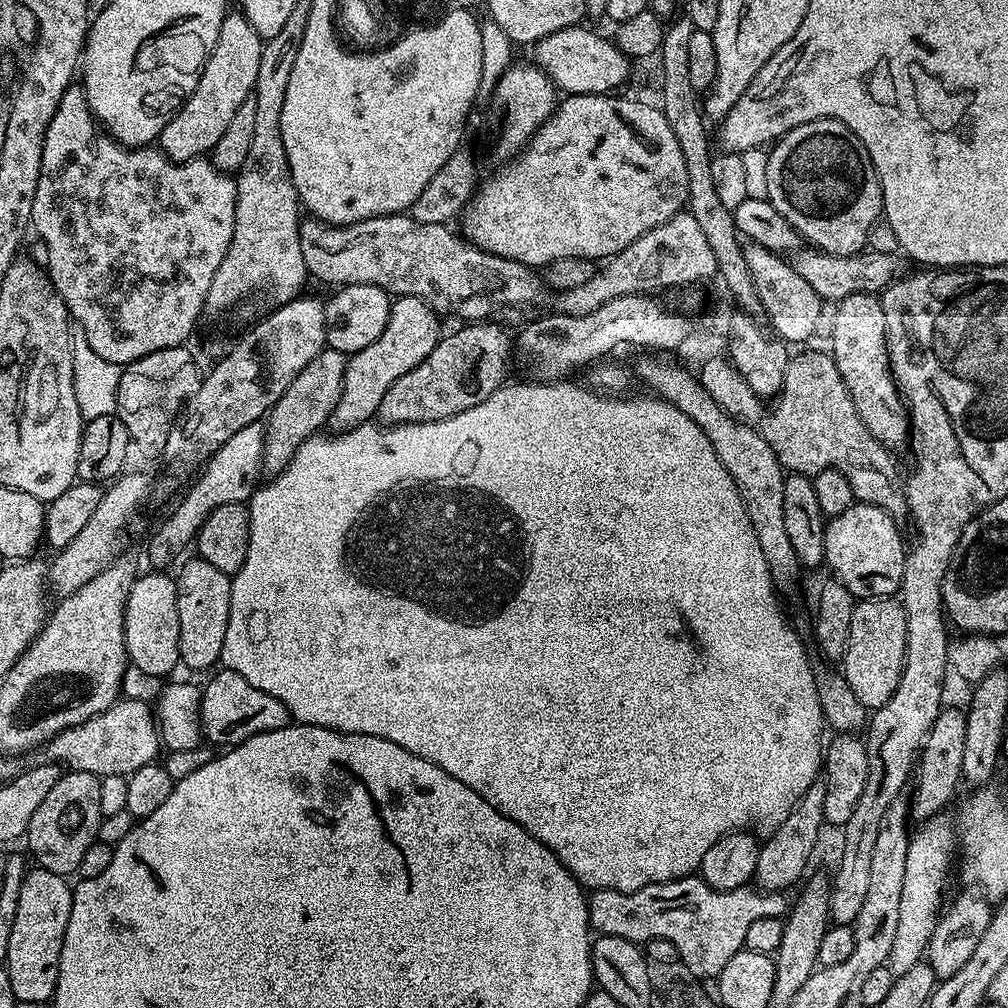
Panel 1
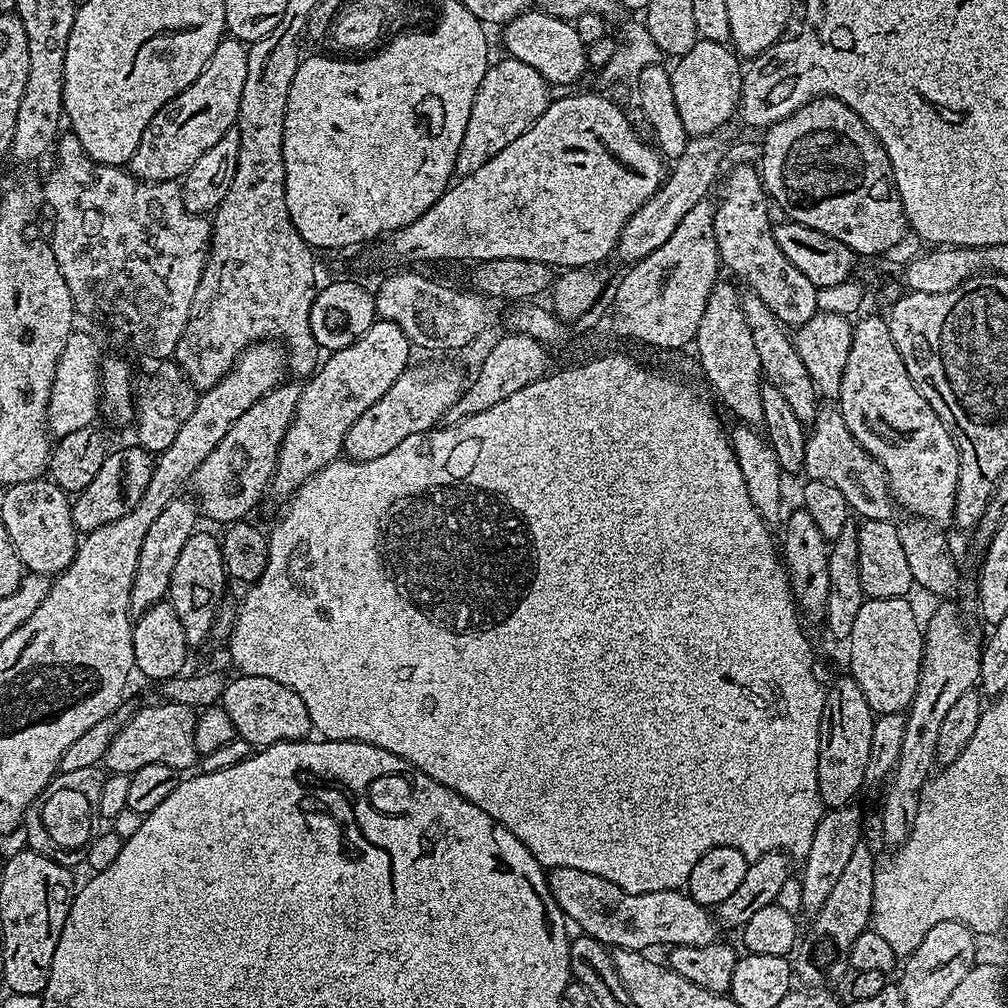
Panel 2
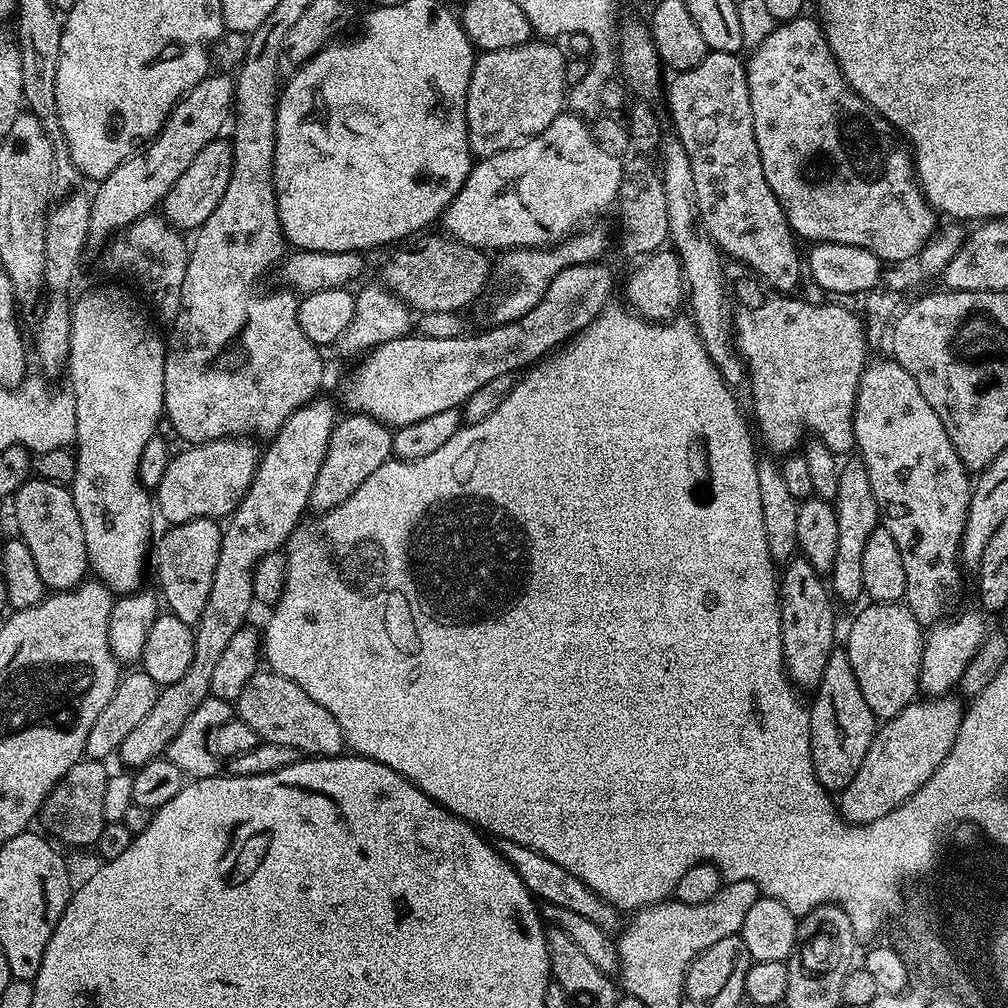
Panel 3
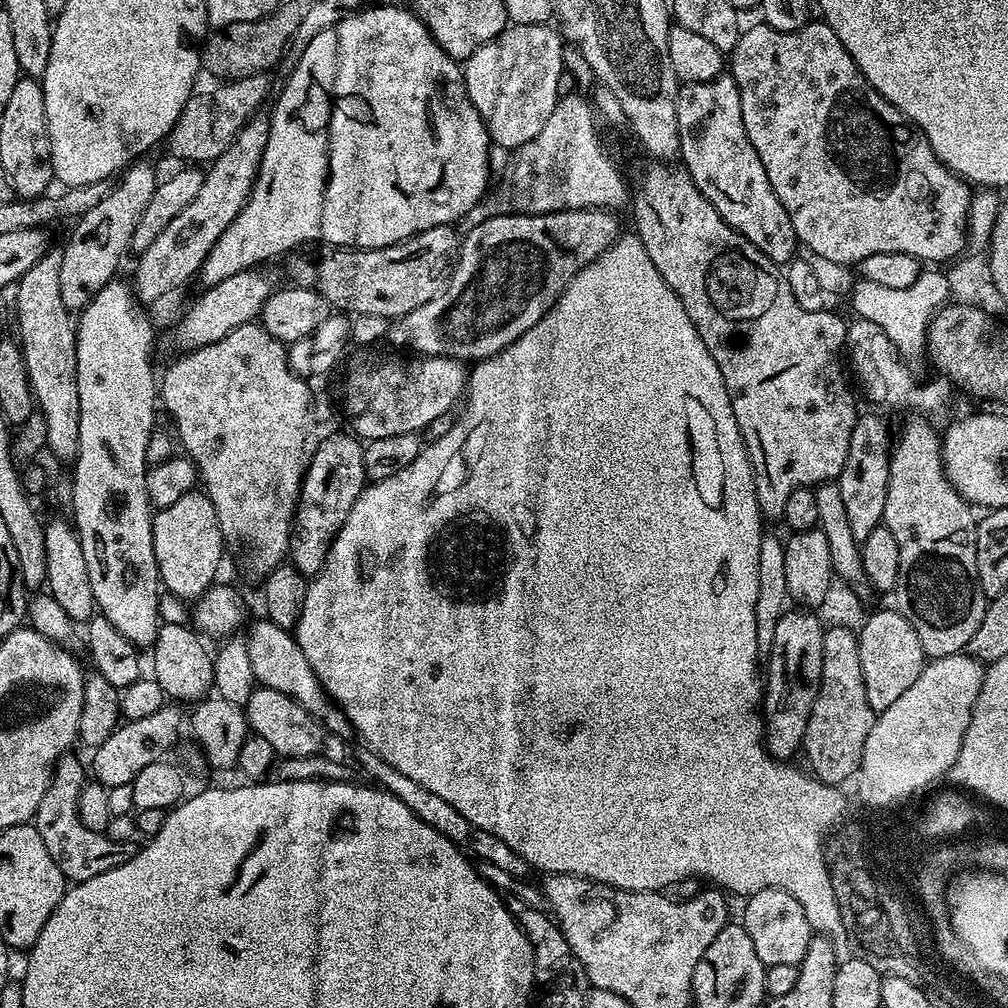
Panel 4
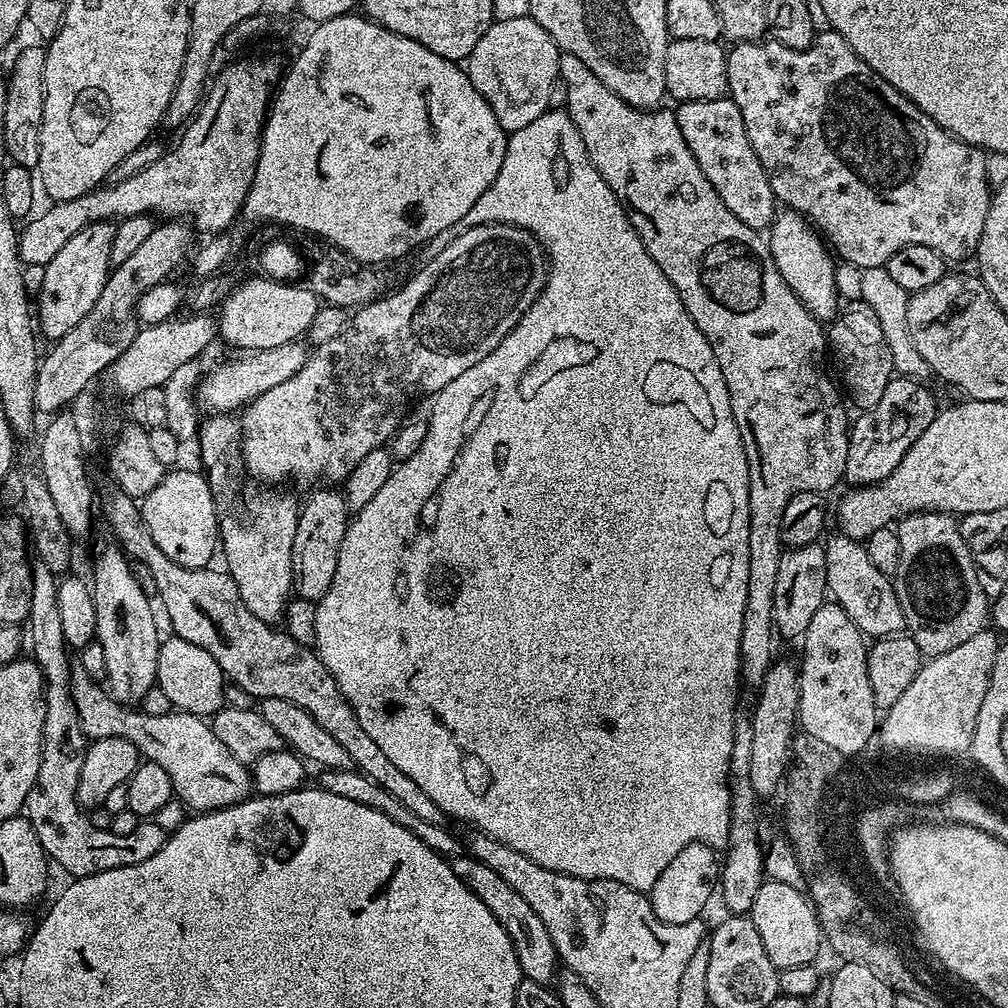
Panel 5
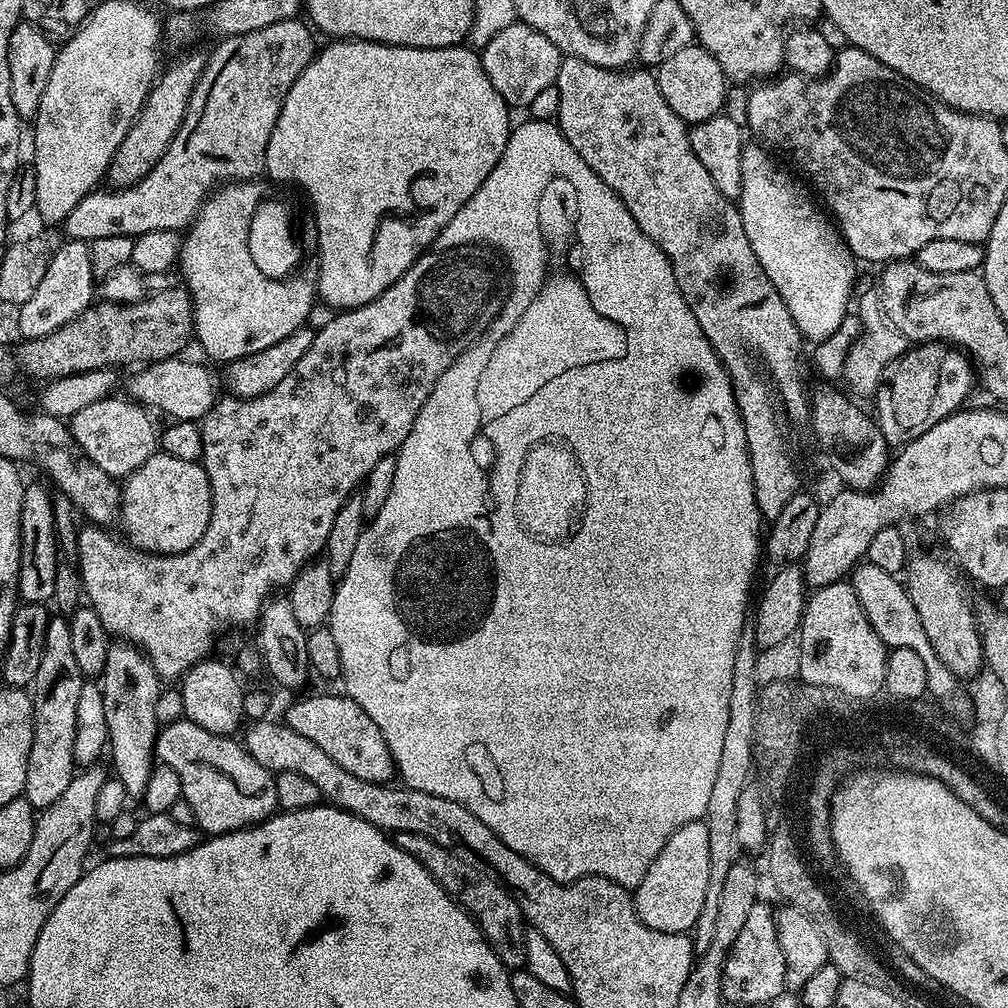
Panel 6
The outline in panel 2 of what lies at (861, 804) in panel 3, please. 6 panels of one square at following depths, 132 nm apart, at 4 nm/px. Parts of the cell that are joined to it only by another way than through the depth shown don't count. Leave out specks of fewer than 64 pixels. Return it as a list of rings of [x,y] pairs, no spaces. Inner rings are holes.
[[[851,803],[845,808],[828,808],[814,830],[810,850],[802,858],[804,873],[800,876],[800,904],[808,914],[822,910],[830,890],[834,890],[838,883],[838,877],[846,867],[850,854],[854,854],[854,850],[862,843],[863,836],[860,835],[864,832],[864,816],[856,807],[855,803]]]

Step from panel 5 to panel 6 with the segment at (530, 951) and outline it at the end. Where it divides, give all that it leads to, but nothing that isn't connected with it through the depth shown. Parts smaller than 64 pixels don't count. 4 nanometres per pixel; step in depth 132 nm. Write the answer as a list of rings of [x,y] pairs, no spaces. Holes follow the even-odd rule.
[[[397,832],[394,839],[398,847],[406,850],[406,854],[418,858],[418,862],[426,866],[426,870],[438,881],[442,890],[446,890],[448,896],[475,918],[476,925],[480,927],[482,934],[488,939],[488,945],[498,954],[505,968],[523,969],[526,962],[524,949],[526,921],[518,902],[512,897],[511,888],[496,877],[496,871],[474,855],[460,858],[458,854],[450,854],[446,846],[438,846],[438,842],[422,838],[422,834]]]

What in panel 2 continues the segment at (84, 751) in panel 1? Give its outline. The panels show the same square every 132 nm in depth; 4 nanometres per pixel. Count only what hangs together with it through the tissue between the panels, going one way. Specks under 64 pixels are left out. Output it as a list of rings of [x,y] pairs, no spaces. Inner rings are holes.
[[[159,703],[134,713],[121,723],[120,732],[110,742],[102,761],[109,773],[131,774],[142,770],[142,766],[154,766],[154,762],[177,770],[197,767],[198,753],[194,744],[197,713],[185,704]]]

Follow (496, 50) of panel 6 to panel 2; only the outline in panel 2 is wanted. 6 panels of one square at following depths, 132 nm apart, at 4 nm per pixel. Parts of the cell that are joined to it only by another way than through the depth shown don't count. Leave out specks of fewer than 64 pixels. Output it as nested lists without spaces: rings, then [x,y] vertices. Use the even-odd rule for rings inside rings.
[[[503,58],[489,63],[486,74],[482,78],[482,86],[474,94],[474,106],[470,106],[470,122],[466,122],[466,134],[462,134],[462,146],[458,146],[455,175],[457,177],[474,174],[494,154],[506,150],[514,138],[522,138],[550,103],[550,85],[548,81],[534,70],[534,66],[526,66],[526,62],[518,62],[511,58]]]

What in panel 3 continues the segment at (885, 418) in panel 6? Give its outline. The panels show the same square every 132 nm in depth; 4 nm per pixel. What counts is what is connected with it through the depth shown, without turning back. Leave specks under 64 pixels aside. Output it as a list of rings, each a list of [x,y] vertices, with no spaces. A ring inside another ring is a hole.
[[[855,463],[844,464],[839,469],[838,492],[834,501],[838,518],[838,554],[830,573],[830,592],[837,601],[856,600],[864,596],[862,553],[866,550],[866,538],[870,538],[870,534],[874,534],[880,524],[880,511],[876,505],[874,490],[870,490],[870,474],[866,474],[863,463]]]

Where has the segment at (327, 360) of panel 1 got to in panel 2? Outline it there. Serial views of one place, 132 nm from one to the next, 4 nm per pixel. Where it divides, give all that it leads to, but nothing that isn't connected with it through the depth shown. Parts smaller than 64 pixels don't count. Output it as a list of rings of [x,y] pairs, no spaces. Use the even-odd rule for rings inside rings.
[[[281,383],[278,388],[271,390],[230,430],[226,430],[226,438],[218,442],[218,446],[198,466],[198,470],[192,475],[190,481],[191,491],[198,501],[198,508],[212,520],[217,520],[220,526],[235,524],[237,520],[243,520],[260,504],[264,492],[269,491],[272,475],[278,462],[278,450],[282,446],[282,440],[286,438],[286,432],[296,414],[296,407],[300,402],[301,385]]]

